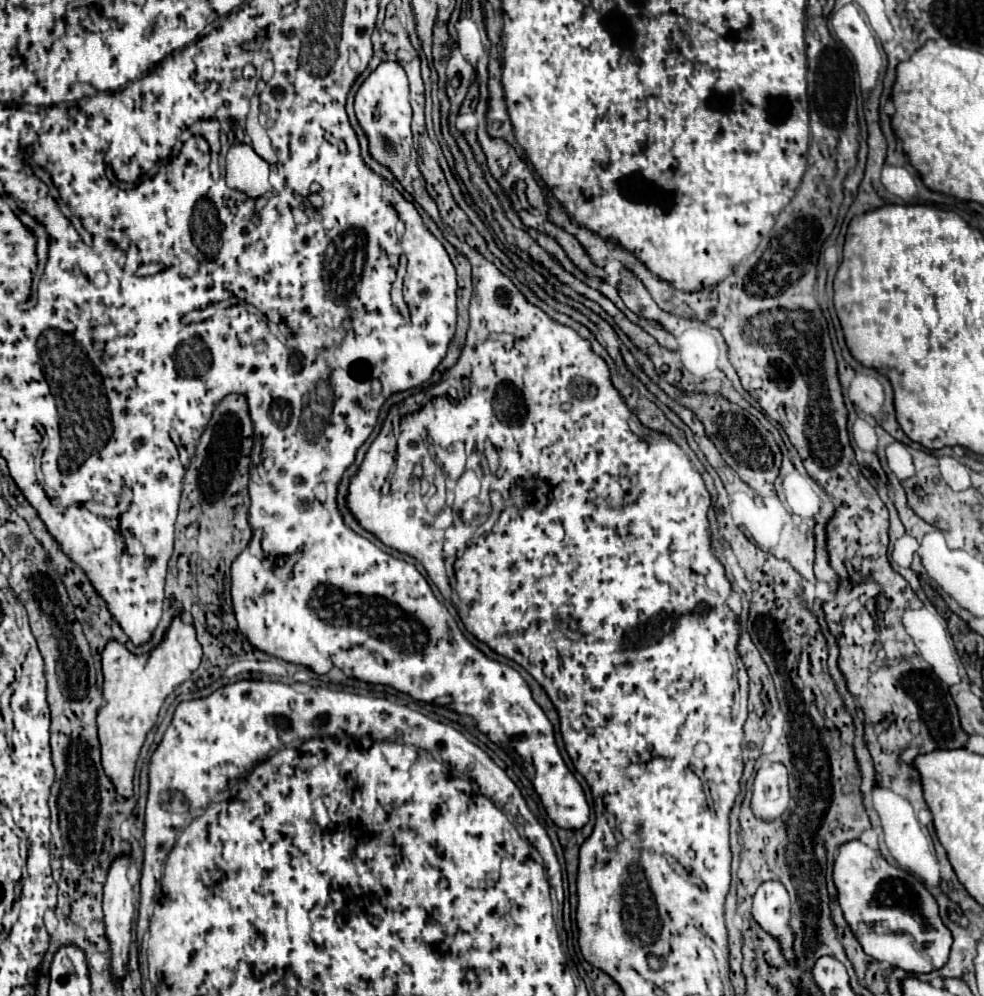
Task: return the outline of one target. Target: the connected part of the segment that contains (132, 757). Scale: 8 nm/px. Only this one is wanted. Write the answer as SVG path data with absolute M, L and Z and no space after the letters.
M175 614L163 640L145 656L133 654L117 640L111 640L103 650L103 698L105 706L97 714L99 742L101 742L101 762L105 774L115 782L119 794L129 798L133 794L133 774L139 750L145 742L147 732L157 722L157 714L165 698L183 684L193 670L201 664L201 644L197 642L195 626L185 624L181 614Z

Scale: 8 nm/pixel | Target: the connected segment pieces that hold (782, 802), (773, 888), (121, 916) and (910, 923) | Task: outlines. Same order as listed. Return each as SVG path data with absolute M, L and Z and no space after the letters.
M783 764L761 766L753 782L753 798L751 798L753 814L763 820L775 820L785 812L789 800L787 768Z
M761 884L753 896L755 920L775 938L781 940L785 958L793 958L791 926L789 926L789 894L783 884Z
M119 854L115 856L109 874L107 874L107 882L105 882L105 896L103 896L103 912L105 912L105 926L107 926L107 938L109 938L109 946L111 946L111 970L115 978L121 978L125 974L127 968L127 952L129 952L129 942L131 942L131 920L133 920L133 886L127 880L127 868L129 868L131 856L129 854Z
M859 840L839 848L833 878L843 916L869 956L909 974L929 974L947 964L953 936L939 916L937 900L919 878L891 866Z

